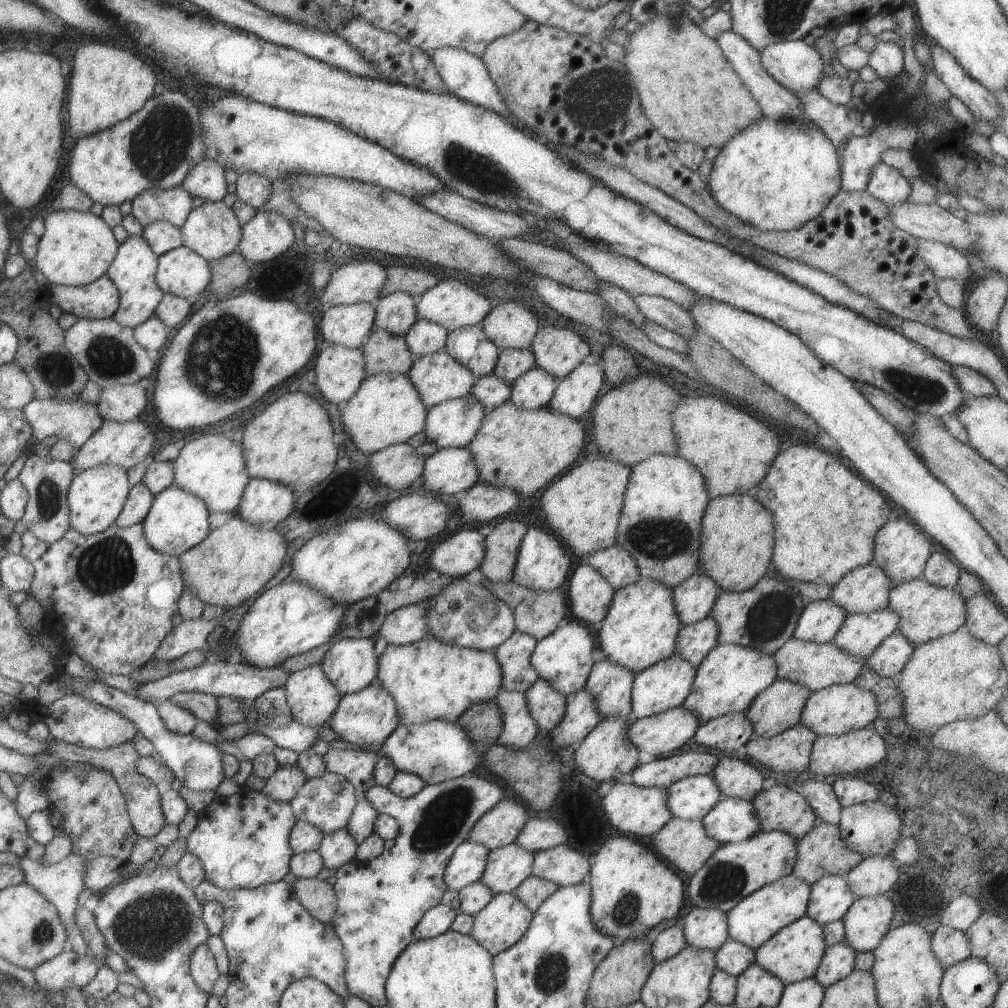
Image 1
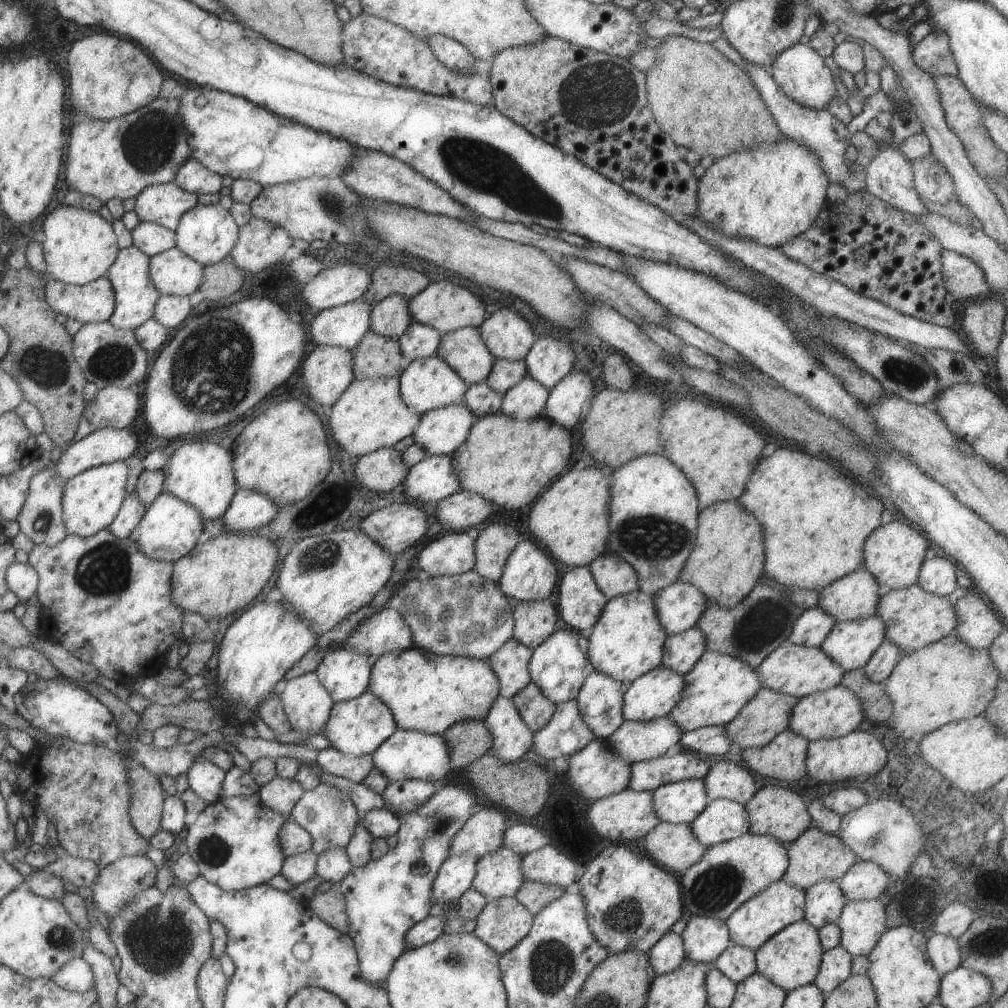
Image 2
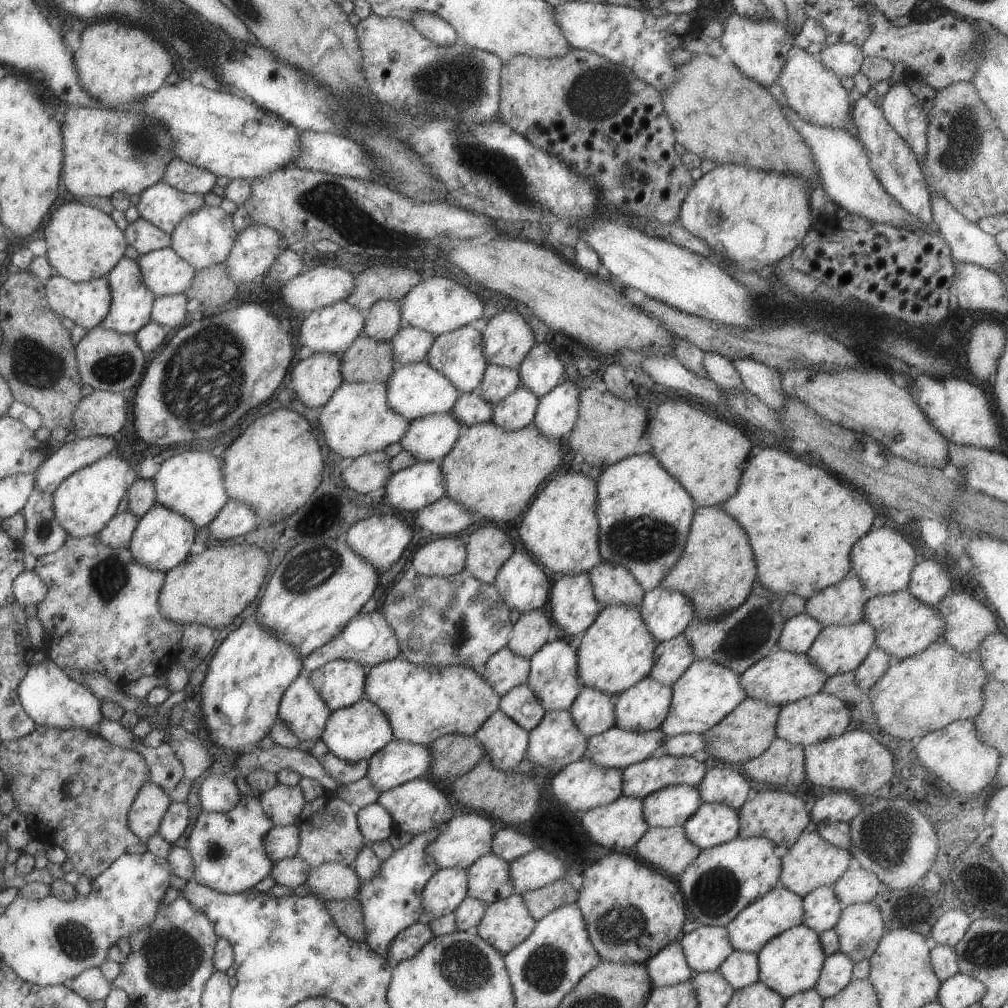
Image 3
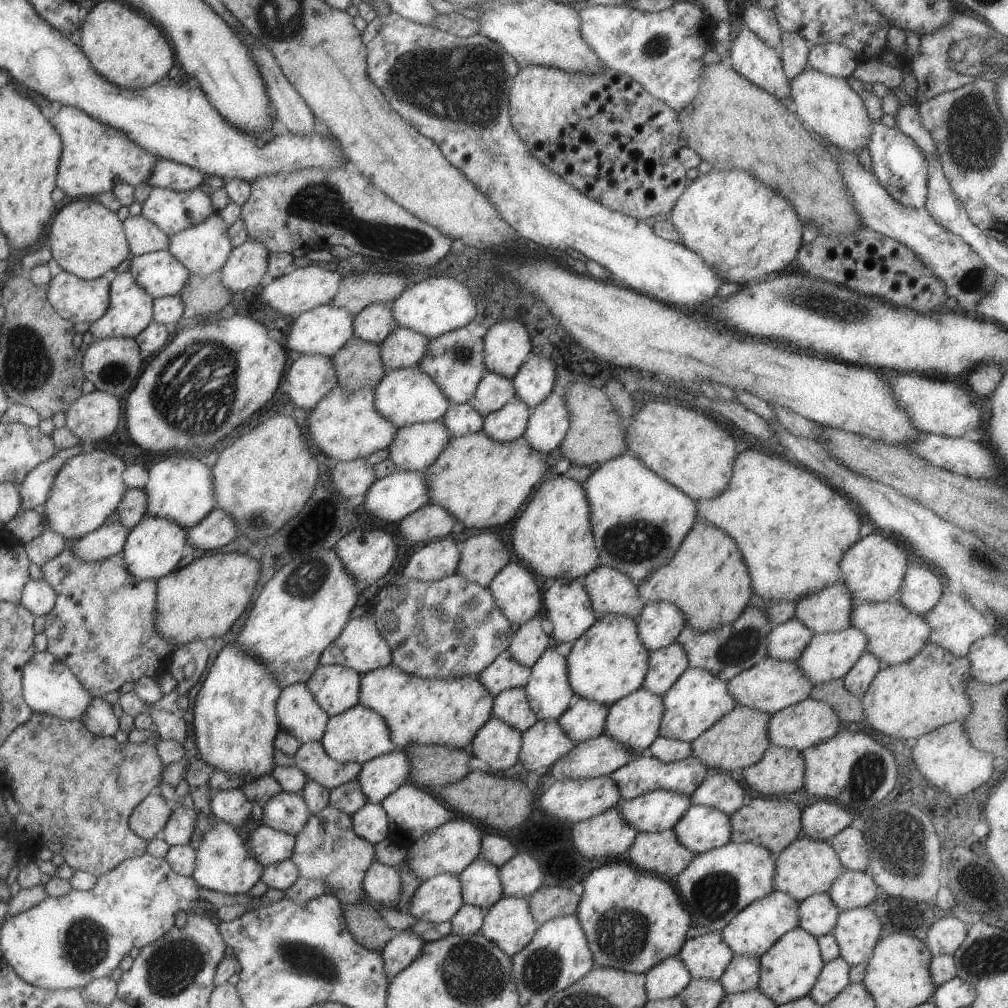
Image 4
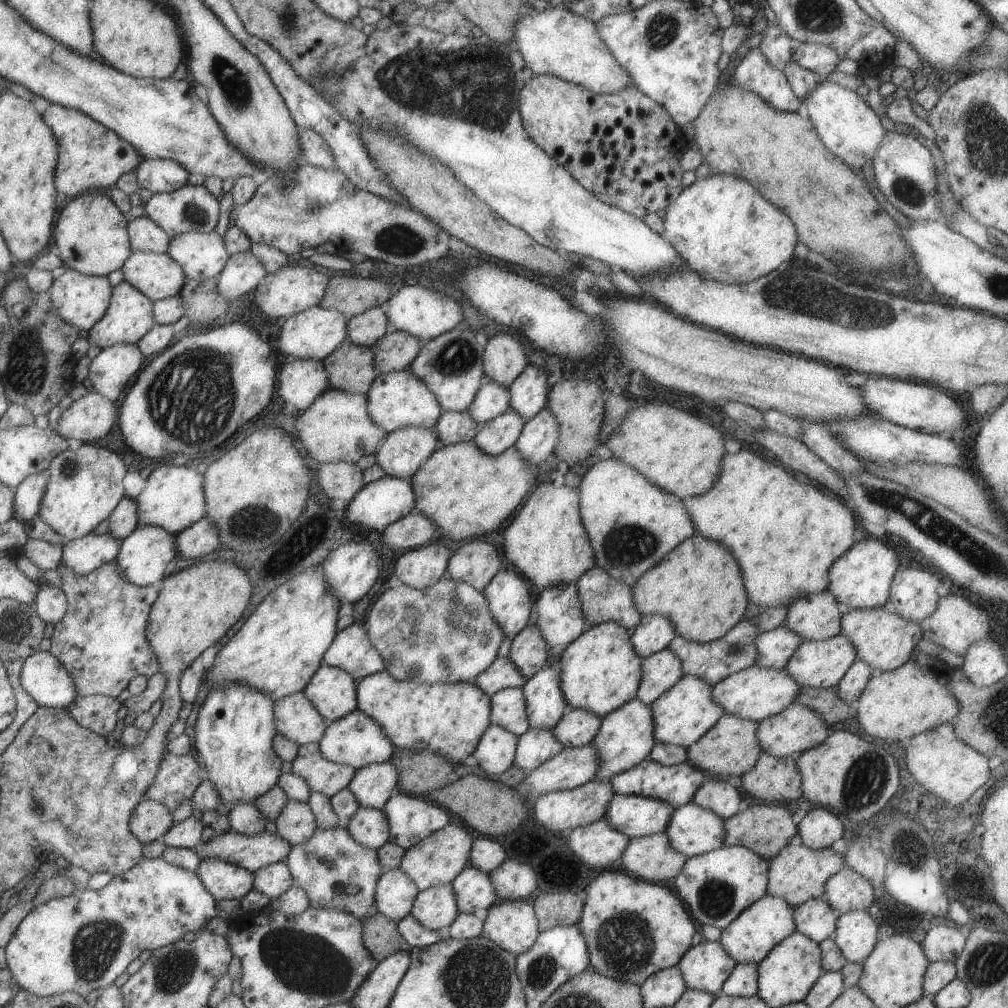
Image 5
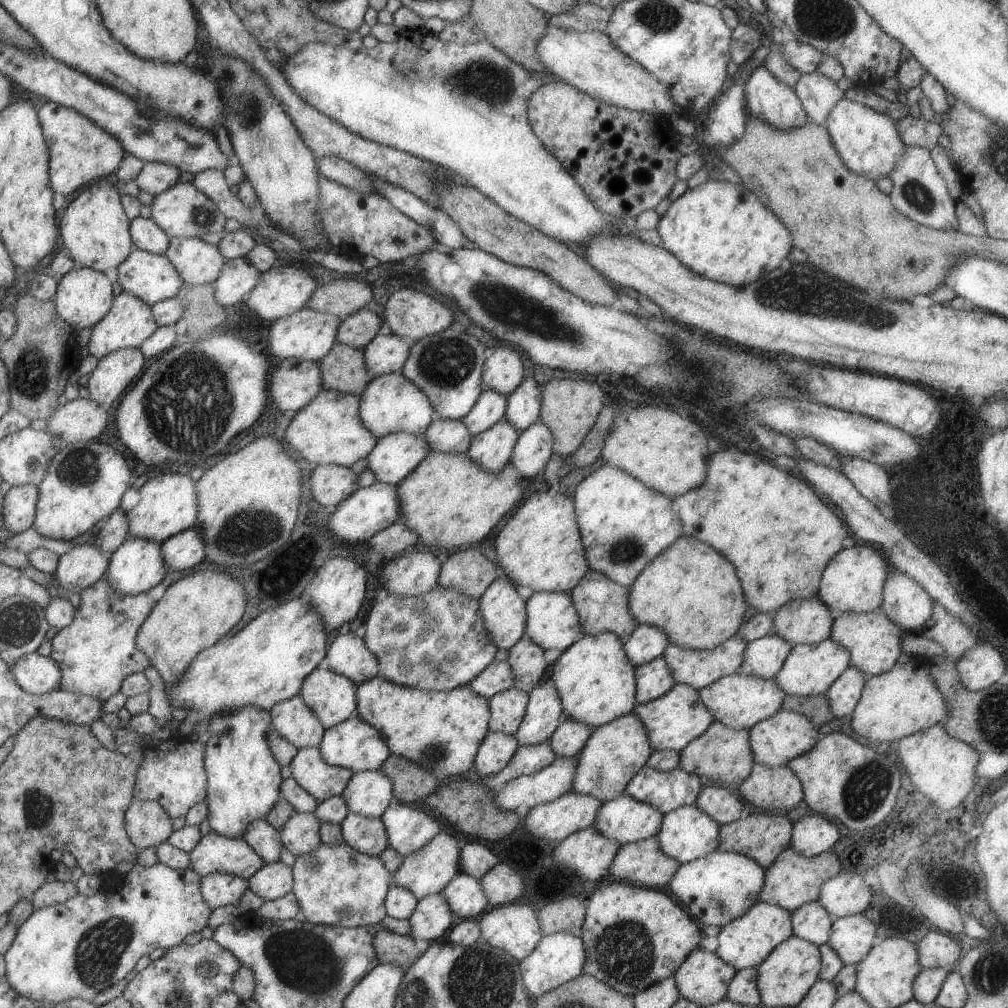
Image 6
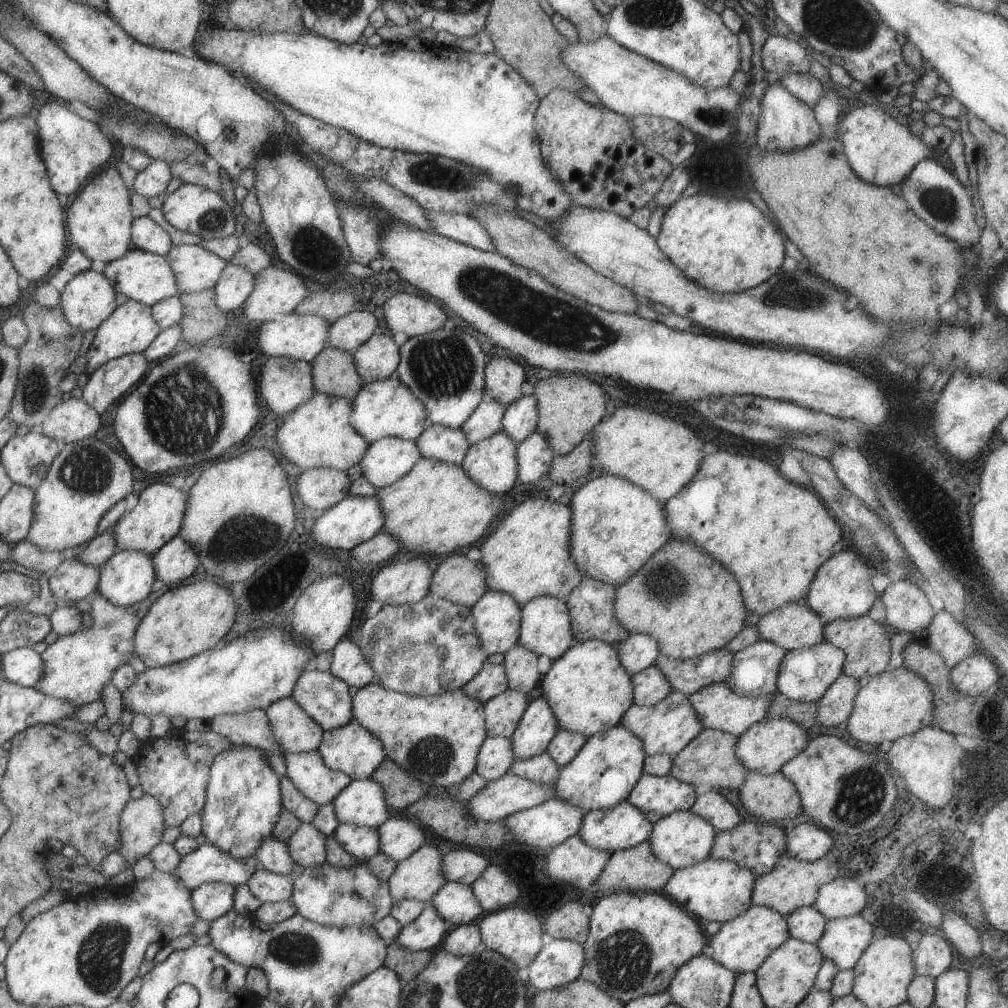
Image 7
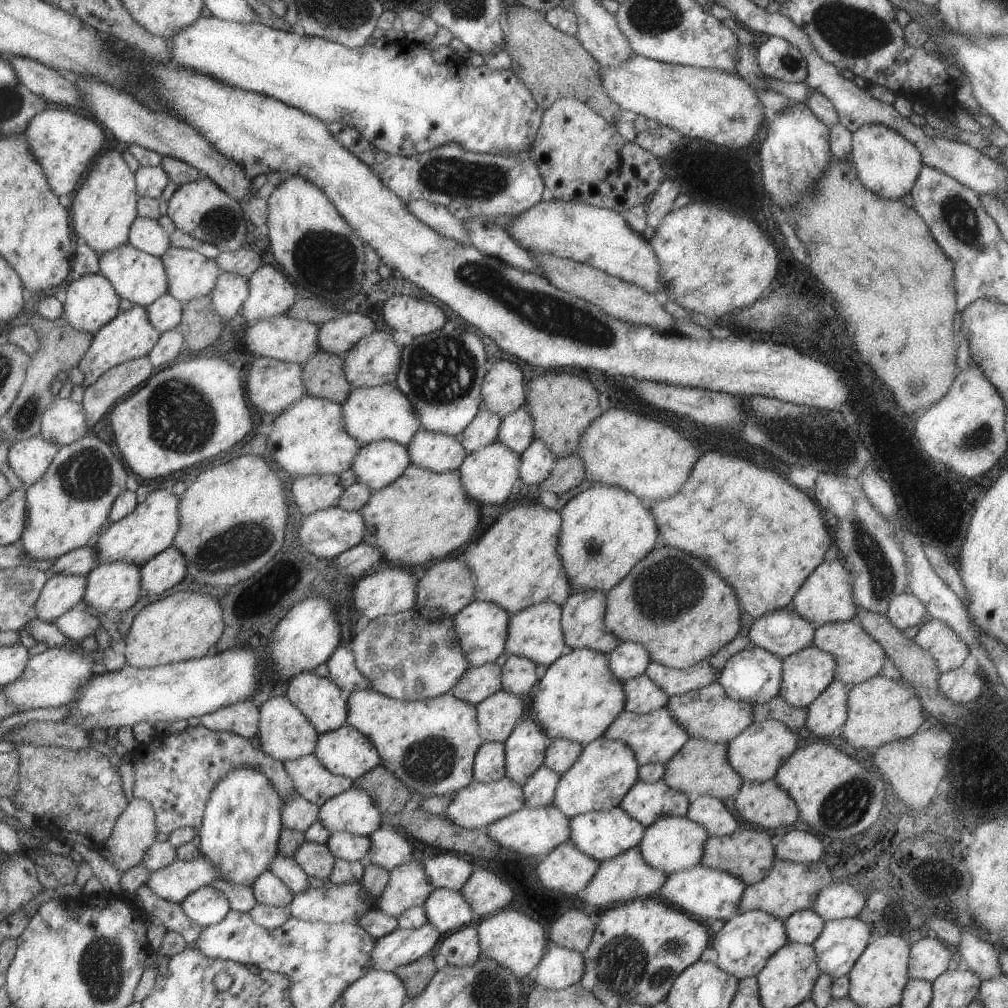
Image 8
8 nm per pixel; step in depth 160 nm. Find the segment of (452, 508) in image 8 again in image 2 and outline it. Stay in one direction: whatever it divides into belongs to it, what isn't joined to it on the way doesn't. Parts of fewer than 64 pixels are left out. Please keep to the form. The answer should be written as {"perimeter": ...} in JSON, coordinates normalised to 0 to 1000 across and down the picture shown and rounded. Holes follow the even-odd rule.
{"perimeter":[[[497,409],[479,413],[465,427],[459,440],[446,452],[449,468],[455,472],[455,486],[475,490],[495,506],[513,506],[529,499],[537,484],[557,470],[566,450],[565,427],[545,415],[511,417]]]}

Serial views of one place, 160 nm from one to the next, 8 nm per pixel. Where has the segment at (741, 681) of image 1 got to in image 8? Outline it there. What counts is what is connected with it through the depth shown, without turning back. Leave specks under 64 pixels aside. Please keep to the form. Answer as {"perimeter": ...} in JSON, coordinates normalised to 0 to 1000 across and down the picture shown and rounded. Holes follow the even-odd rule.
{"perimeter":[[[660,701],[633,709],[624,705],[612,707],[610,714],[603,718],[597,730],[605,735],[616,735],[628,745],[633,760],[644,757],[659,759],[682,736],[683,728],[667,714]]]}

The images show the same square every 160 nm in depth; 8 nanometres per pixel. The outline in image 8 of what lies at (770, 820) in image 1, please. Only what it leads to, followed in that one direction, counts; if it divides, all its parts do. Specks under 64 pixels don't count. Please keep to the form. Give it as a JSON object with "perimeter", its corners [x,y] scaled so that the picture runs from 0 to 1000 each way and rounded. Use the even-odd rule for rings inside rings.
{"perimeter":[[[755,822],[731,823],[723,829],[701,830],[697,838],[694,857],[701,861],[712,862],[732,871],[739,879],[746,878],[759,871],[767,857],[768,842],[764,830]]]}

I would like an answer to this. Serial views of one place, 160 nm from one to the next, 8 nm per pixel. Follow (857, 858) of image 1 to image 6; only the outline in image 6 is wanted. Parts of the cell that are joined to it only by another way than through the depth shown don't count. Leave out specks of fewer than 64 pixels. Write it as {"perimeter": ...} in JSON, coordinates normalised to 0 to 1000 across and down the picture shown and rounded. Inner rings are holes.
{"perimeter":[[[783,839],[771,849],[763,861],[759,862],[757,877],[751,886],[751,891],[753,894],[763,897],[771,897],[771,899],[775,899],[776,902],[786,906],[796,897],[810,894],[813,877],[825,872],[833,865],[834,857],[828,851],[826,844],[816,844],[808,850],[798,850]]]}

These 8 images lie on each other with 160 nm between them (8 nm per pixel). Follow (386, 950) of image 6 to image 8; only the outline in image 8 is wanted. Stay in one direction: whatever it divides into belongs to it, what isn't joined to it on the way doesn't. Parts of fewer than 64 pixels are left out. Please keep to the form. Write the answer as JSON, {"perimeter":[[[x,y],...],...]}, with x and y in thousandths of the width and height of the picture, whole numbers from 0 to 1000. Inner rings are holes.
{"perimeter":[[[423,946],[412,954],[394,958],[389,962],[389,965],[400,975],[404,991],[411,991],[417,984],[420,984],[433,964],[430,949],[423,948]]]}

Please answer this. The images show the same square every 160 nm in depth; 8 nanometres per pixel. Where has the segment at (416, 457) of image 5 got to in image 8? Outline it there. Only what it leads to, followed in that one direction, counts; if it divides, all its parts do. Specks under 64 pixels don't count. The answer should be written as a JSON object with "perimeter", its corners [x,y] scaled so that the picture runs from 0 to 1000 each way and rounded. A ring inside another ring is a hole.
{"perimeter":[[[380,436],[356,443],[346,465],[354,479],[373,487],[390,478],[406,459],[403,443]]]}

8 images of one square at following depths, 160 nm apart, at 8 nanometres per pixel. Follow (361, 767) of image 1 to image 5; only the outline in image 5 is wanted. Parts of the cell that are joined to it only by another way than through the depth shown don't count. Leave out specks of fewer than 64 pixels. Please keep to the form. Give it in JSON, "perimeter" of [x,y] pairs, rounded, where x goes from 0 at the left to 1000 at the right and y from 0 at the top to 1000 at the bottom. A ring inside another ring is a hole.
{"perimeter":[[[314,737],[296,740],[288,765],[303,774],[307,785],[316,786],[324,792],[343,782],[352,766],[353,763],[350,760],[323,754],[318,749]]]}

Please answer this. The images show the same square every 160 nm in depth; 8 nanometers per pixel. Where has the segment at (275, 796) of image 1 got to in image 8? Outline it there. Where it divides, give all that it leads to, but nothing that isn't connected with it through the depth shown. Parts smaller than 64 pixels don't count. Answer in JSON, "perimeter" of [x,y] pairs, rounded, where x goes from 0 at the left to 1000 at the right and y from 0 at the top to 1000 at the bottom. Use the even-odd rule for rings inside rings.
{"perimeter":[[[302,833],[292,845],[291,852],[305,869],[312,869],[322,875],[329,866],[332,851],[322,838]]]}

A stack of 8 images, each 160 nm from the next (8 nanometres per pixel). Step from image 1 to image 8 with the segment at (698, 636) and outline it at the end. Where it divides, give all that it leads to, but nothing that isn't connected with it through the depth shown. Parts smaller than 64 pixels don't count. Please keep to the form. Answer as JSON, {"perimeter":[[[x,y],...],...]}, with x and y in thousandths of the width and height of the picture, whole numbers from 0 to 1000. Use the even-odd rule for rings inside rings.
{"perimeter":[[[639,669],[621,675],[617,678],[617,684],[620,691],[618,705],[642,709],[662,698],[663,690]]]}

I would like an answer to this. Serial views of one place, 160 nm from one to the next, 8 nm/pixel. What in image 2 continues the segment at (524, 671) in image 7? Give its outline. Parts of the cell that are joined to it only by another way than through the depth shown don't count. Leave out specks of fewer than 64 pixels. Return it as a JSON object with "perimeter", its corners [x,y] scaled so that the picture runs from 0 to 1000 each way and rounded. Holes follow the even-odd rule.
{"perimeter":[[[544,595],[513,596],[508,605],[510,623],[508,633],[523,643],[535,641],[552,623],[553,605]]]}

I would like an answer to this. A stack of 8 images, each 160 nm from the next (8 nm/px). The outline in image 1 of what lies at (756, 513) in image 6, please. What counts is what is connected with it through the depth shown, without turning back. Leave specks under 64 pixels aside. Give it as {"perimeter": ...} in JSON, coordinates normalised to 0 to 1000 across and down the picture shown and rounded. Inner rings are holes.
{"perimeter":[[[793,440],[793,442],[782,442],[779,446],[772,448],[767,453],[767,458],[763,460],[763,466],[761,466],[759,474],[753,478],[753,482],[749,484],[749,490],[747,490],[747,494],[767,512],[768,539],[764,557],[765,560],[767,560],[768,565],[773,567],[779,576],[782,574],[782,577],[793,575],[797,578],[807,578],[810,580],[819,579],[826,582],[827,579],[830,579],[830,576],[834,575],[834,572],[845,563],[856,562],[864,558],[868,527],[880,518],[880,511],[884,503],[882,496],[878,493],[874,487],[868,486],[864,480],[860,480],[860,478],[858,478],[856,474],[852,474],[848,468],[844,468],[844,466],[840,466],[836,460],[832,460],[829,452],[819,449],[813,442],[807,444],[807,442]]]}

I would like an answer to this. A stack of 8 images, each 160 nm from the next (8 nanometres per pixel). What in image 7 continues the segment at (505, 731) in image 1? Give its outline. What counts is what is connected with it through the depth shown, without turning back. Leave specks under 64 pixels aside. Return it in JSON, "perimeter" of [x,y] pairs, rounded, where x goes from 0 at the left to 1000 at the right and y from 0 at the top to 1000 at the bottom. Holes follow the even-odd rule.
{"perimeter":[[[482,731],[474,744],[470,766],[481,776],[503,768],[510,755],[506,733]]]}

